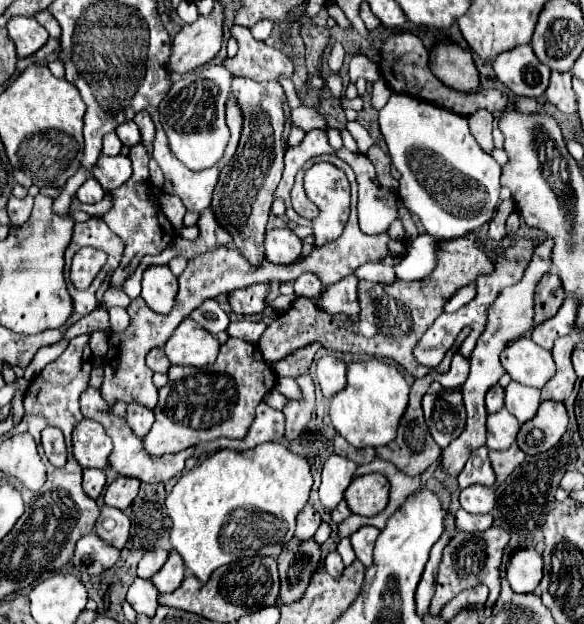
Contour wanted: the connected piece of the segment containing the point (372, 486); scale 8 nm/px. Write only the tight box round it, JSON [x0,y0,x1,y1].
[345,474,389,516]

